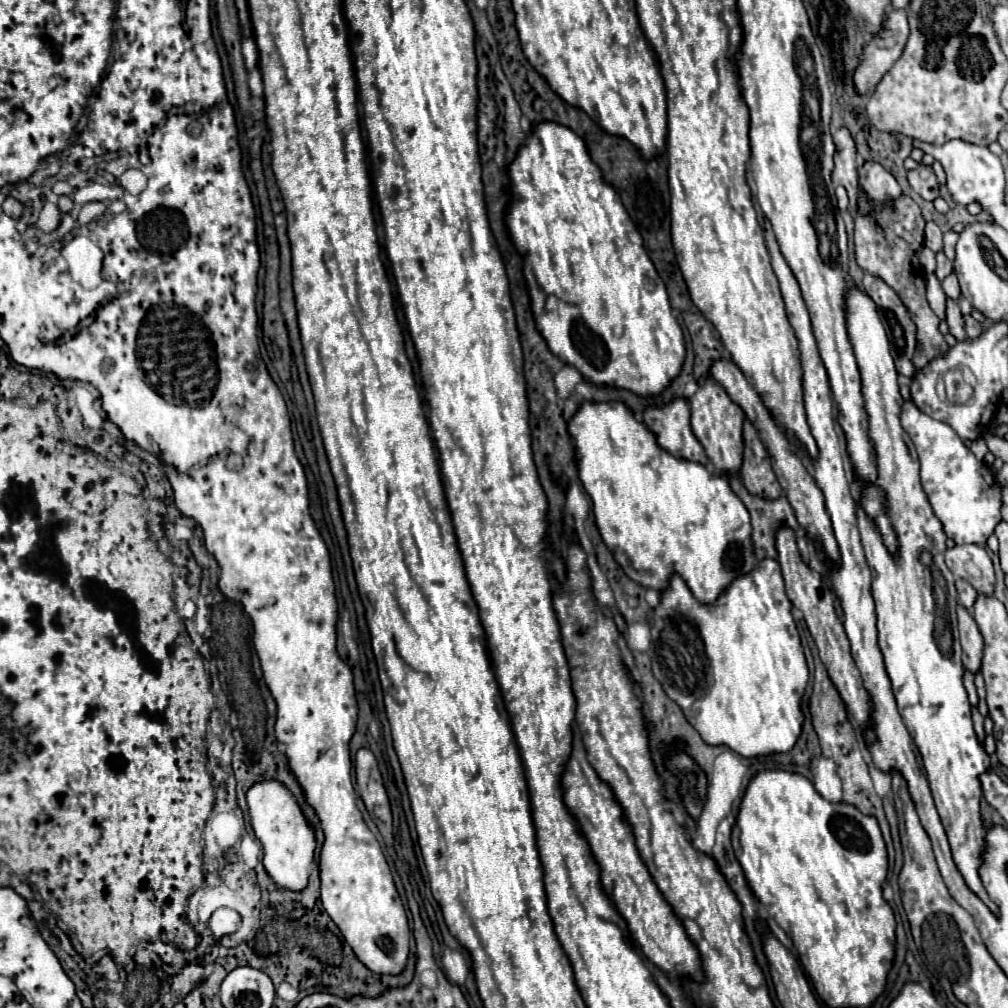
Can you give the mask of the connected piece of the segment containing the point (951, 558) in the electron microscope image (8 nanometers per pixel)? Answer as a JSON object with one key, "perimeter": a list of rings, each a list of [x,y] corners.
{"perimeter":[[[955,545],[945,551],[945,563],[953,575],[967,579],[979,593],[991,595],[995,573],[987,551],[979,545]]]}

